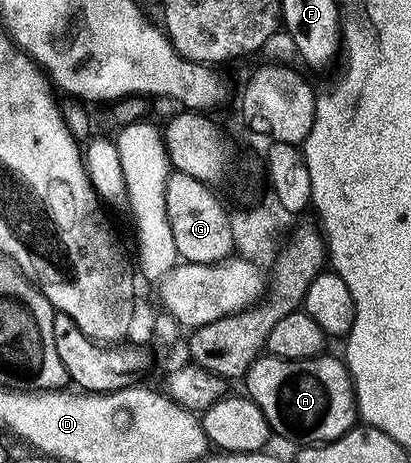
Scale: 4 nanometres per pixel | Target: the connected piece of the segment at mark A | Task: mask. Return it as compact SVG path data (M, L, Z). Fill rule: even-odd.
M266 352L246 369L245 393L258 405L260 412L264 412L264 420L268 420L271 431L277 437L279 434L282 438L295 438L298 444L331 442L353 430L359 421L358 401L354 398L352 371L346 367L345 361L341 357L326 357L288 360Z

